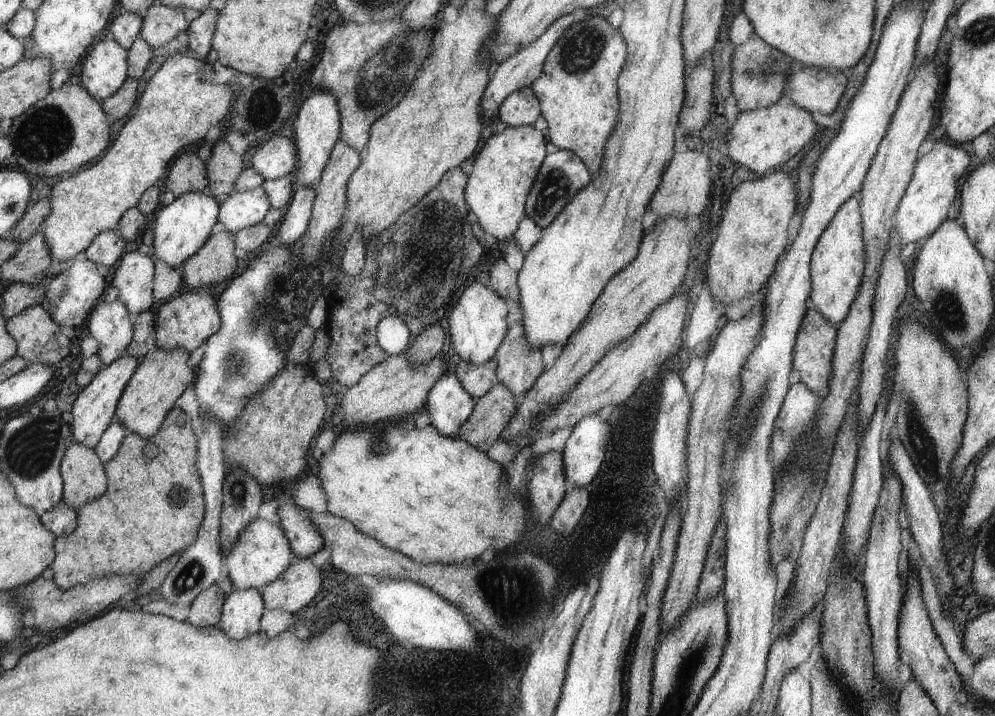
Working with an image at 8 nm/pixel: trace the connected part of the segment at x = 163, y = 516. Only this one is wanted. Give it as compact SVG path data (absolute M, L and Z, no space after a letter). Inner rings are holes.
M176 407L168 414L167 419L163 422L160 430L152 439L145 439L135 432L129 432L124 437L122 444L116 456L108 461L108 490L100 496L99 499L86 503L77 510L77 527L67 537L59 537L55 540L55 560L51 564L53 572L53 581L63 590L70 590L76 585L88 582L90 579L103 579L112 575L135 575L136 577L144 577L152 568L158 566L160 562L170 558L174 552L178 550L186 550L191 544L195 543L198 538L199 528L206 518L206 501L203 497L202 474L199 472L198 456L196 454L196 434L192 432L192 422L190 416L182 409Z

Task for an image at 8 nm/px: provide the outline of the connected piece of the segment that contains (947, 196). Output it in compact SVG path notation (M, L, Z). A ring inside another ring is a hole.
M937 140L930 153L920 156L915 164L914 176L895 216L893 242L904 247L908 242L928 238L948 217L948 208L958 196L960 180L967 176L970 154L965 146L956 147Z

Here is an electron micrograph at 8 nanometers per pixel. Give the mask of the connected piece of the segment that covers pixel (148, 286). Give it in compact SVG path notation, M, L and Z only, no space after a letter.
M128 248L120 259L120 266L112 276L112 285L118 290L118 298L132 312L146 312L154 304L152 283L154 262L148 256Z

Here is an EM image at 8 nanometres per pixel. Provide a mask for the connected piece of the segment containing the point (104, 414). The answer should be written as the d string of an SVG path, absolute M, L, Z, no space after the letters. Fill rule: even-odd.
M122 355L100 371L88 386L81 389L71 409L71 415L75 418L74 423L72 423L74 442L86 445L91 449L95 448L99 440L106 434L107 428L115 421L119 399L122 398L123 392L133 378L135 371L138 370L140 362L141 360L136 357Z

